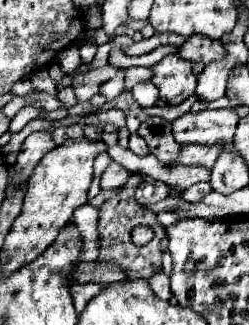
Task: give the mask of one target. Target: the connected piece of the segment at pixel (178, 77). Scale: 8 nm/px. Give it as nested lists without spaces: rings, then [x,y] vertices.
[[[170,53],[160,63],[156,63],[152,71],[152,83],[160,89],[160,99],[178,105],[190,95],[194,95],[196,75],[190,61],[178,57],[176,53]]]

